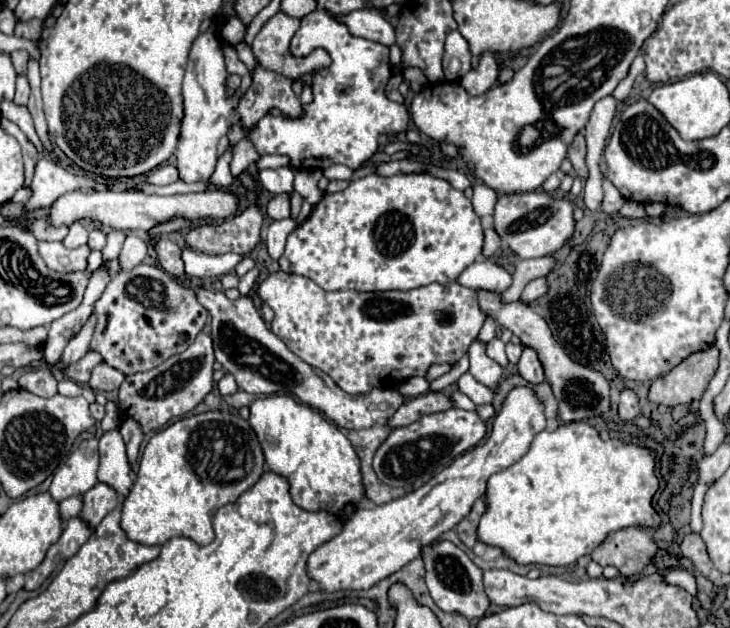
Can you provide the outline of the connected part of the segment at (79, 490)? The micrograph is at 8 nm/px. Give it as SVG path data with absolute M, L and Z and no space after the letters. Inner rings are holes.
M97 439L83 441L53 475L49 487L53 501L61 503L63 499L73 495L85 495L97 483L97 469L99 469Z

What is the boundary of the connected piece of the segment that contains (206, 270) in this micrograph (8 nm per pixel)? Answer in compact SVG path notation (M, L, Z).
M183 249L183 261L185 261L185 273L193 279L203 279L203 277L217 277L231 273L235 265L243 259L237 253L225 253L225 255L205 255L205 253L195 253L191 249Z

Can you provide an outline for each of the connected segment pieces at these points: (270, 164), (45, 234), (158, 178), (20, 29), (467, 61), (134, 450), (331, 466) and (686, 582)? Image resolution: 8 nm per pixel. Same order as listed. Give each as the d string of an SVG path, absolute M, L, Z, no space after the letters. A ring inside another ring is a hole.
M263 155L259 161L257 161L257 167L259 169L277 169L277 167L289 167L295 171L295 167L291 165L291 159L285 157L285 155Z
M39 217L33 221L33 235L39 239L39 241L63 241L67 235L67 227L51 227L45 217Z
M165 163L165 165L159 165L157 169L153 169L149 175L147 175L147 183L153 183L153 185L169 185L173 181L179 179L179 171L175 165L171 163Z
M33 19L29 23L19 23L15 27L15 35L17 37L25 37L25 39L39 39L41 37L41 21L39 19Z
M451 31L447 37L443 71L447 79L459 79L471 71L471 51L459 31Z
M127 417L121 427L119 427L123 439L125 439L125 445L127 445L127 457L129 457L129 463L135 463L137 461L137 455L139 455L139 445L143 441L143 431L139 429L139 423L131 417Z
M289 395L261 397L261 399L253 401L253 405L251 405L249 423L259 437L267 467L273 473L277 473L277 475L281 475L289 481L291 499L301 509L305 509L305 511L327 511L327 513L333 513L333 515L341 515L347 505L357 509L359 503L365 499L365 487L363 487L363 477L361 477L361 469L359 469L359 457L357 457L353 445L347 441L347 437L339 431L337 425L327 423L311 407L295 401Z
M675 569L675 571L667 571L663 573L663 581L667 581L667 585L677 585L681 589L685 589L687 593L695 595L697 593L697 583L695 577L689 571L683 569Z

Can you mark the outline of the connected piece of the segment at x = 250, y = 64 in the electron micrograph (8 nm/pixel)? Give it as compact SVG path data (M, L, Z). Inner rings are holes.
M239 43L235 49L237 49L237 53L239 53L239 59L241 59L241 61L247 65L247 69L255 69L257 61L255 61L255 57L253 57L253 53L251 53L249 45L245 45L245 43Z

